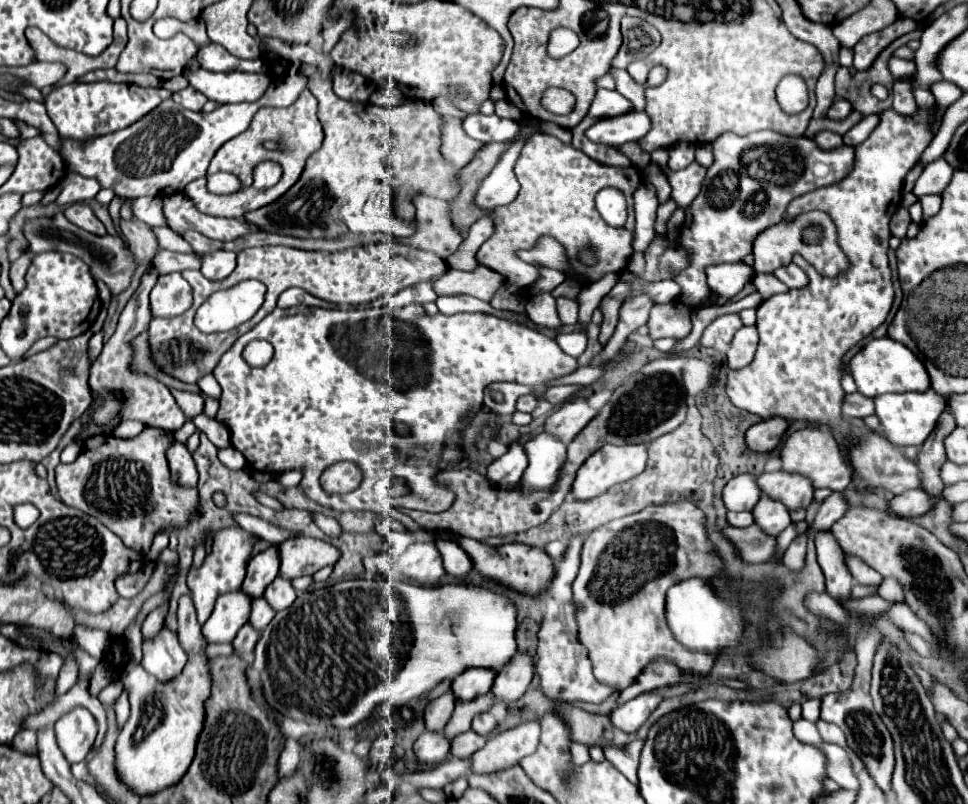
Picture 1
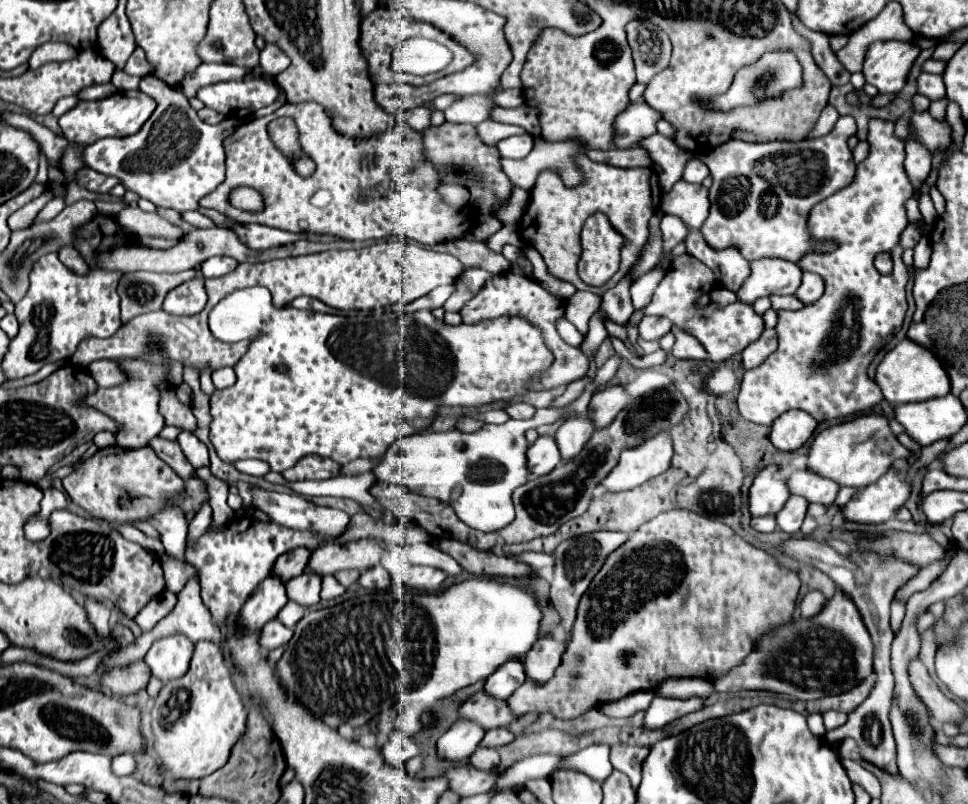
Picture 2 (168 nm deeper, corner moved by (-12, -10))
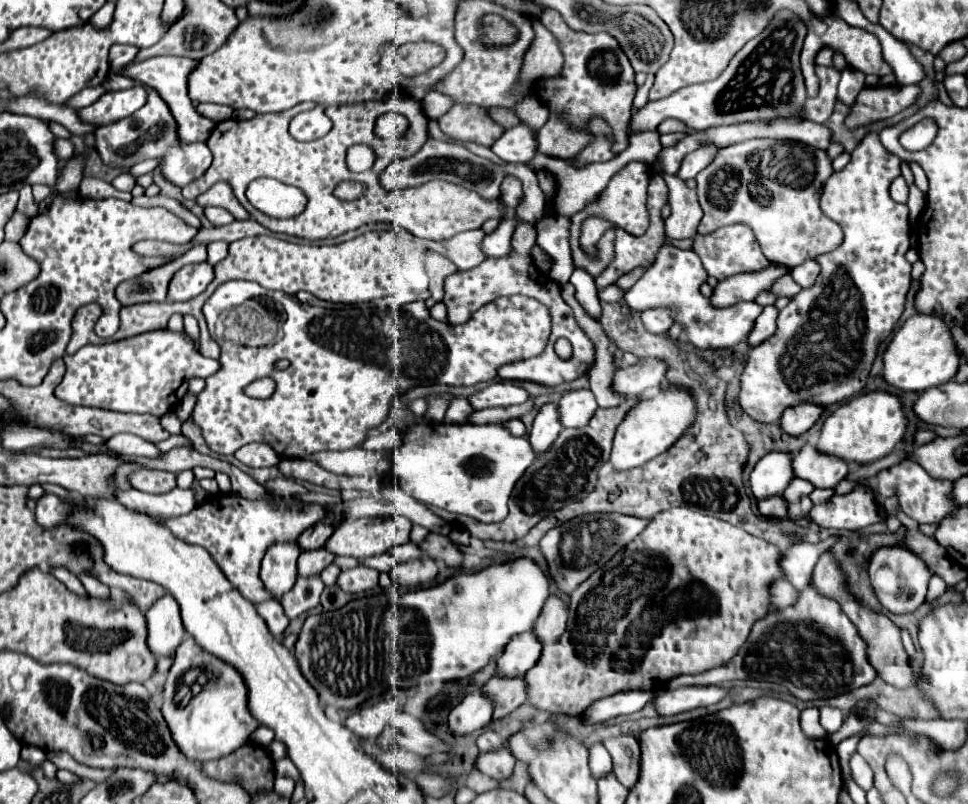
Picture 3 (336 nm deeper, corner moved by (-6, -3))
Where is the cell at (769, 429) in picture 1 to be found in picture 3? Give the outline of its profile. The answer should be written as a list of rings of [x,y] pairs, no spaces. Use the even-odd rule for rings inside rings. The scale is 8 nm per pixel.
[[[802,403],[798,407],[790,407],[786,415],[782,415],[780,425],[788,435],[802,435],[806,433],[822,415],[822,407],[814,403]]]

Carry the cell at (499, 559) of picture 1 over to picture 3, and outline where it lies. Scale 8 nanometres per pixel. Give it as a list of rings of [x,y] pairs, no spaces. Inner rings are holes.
[[[430,533],[418,547],[420,547],[420,551],[426,557],[430,557],[430,559],[442,559],[448,567],[460,567],[462,565],[462,553],[444,535]]]

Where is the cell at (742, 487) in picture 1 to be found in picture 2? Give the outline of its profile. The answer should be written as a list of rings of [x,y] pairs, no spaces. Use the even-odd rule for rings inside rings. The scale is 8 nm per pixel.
[[[768,466],[768,470],[760,470],[760,474],[754,478],[750,486],[750,514],[756,516],[768,516],[778,514],[780,508],[790,498],[786,482],[774,478],[778,466]]]

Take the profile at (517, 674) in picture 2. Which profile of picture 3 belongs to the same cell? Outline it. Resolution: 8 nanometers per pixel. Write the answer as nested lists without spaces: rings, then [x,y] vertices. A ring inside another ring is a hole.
[[[526,631],[522,635],[516,635],[504,649],[504,655],[498,659],[498,667],[502,675],[506,677],[518,677],[526,675],[528,669],[532,669],[542,653],[542,643],[536,639],[532,631]]]

